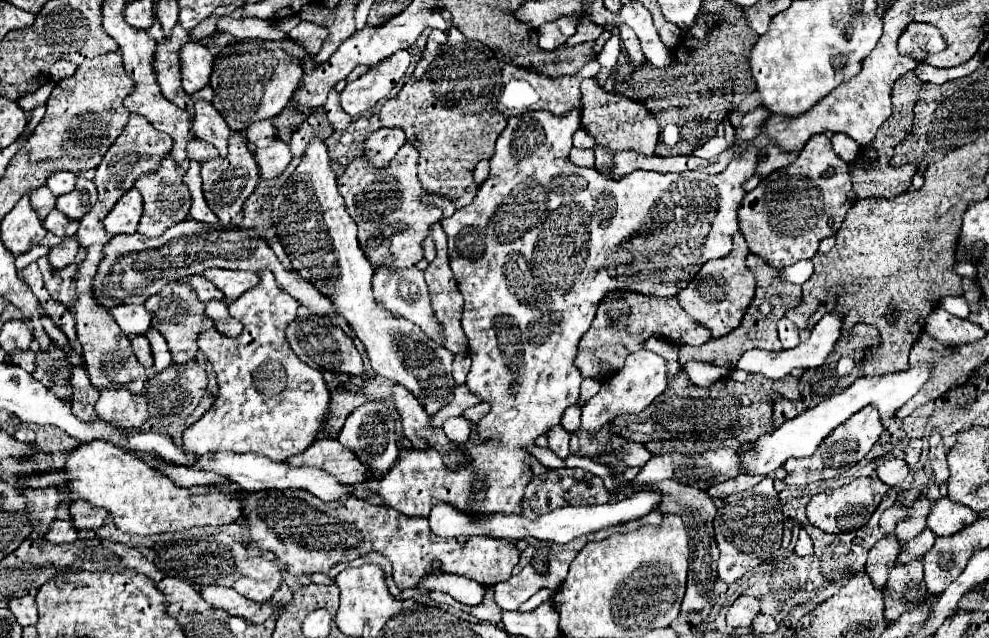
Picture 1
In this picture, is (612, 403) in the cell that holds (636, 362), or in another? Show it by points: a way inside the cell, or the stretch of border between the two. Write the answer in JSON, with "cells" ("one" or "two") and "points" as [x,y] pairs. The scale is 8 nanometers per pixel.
{"cells":"one","points":[[632,395]]}

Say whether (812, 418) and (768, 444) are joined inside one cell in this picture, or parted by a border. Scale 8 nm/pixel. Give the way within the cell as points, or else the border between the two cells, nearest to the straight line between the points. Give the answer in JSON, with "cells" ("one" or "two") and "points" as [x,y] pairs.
{"cells":"one","points":[[790,440]]}

